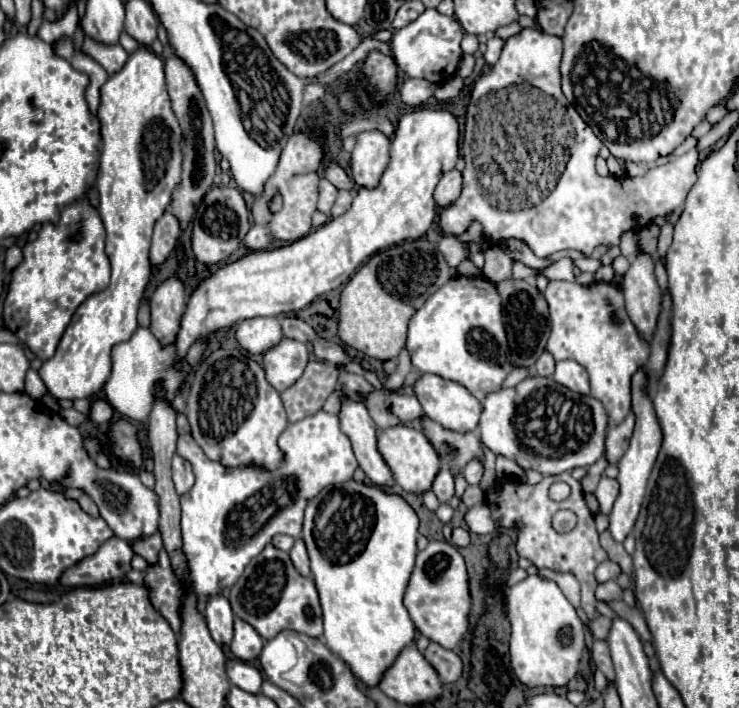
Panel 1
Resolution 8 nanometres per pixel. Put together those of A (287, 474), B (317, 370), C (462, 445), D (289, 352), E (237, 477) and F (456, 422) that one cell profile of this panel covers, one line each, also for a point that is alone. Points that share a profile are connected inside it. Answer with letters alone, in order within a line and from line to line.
A E
B
C
D
F

